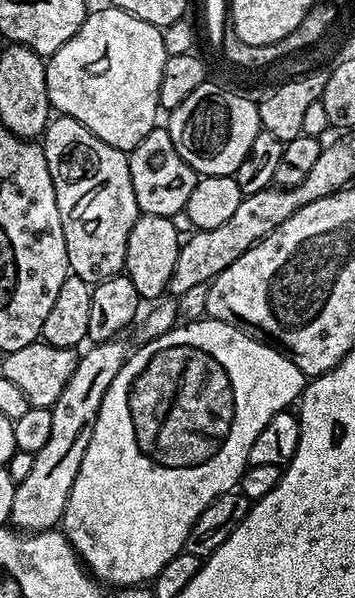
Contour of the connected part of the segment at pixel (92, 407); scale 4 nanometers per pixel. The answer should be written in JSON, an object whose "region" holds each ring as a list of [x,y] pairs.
{"region":[[[113,340],[92,344],[87,347],[89,350],[85,354],[79,355],[74,376],[70,376],[66,388],[62,388],[62,396],[58,396],[58,400],[50,407],[54,420],[50,428],[50,440],[34,455],[33,470],[78,470],[81,467],[82,456],[85,455],[92,435],[92,425],[96,422],[96,413],[102,404],[102,396],[106,396],[126,357],[122,343]]]}

